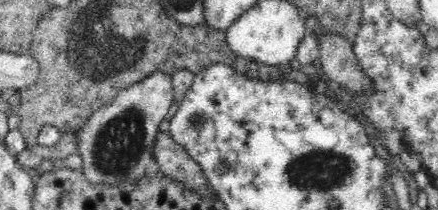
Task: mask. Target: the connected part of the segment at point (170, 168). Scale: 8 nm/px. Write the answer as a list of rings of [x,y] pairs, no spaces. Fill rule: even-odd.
[[[158,131],[153,146],[154,161],[163,174],[179,180],[197,194],[213,194],[202,167],[179,145],[170,132]]]

